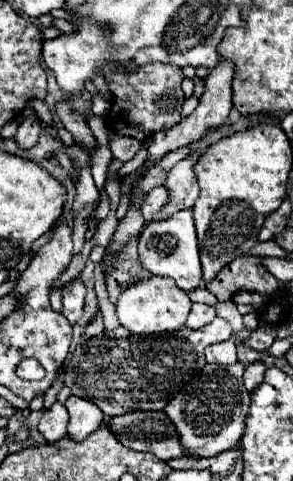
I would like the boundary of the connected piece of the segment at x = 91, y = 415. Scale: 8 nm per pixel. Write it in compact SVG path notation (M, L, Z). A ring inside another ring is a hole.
M69 397L65 407L69 411L67 433L75 441L83 441L83 437L91 435L103 423L103 411L87 399Z

